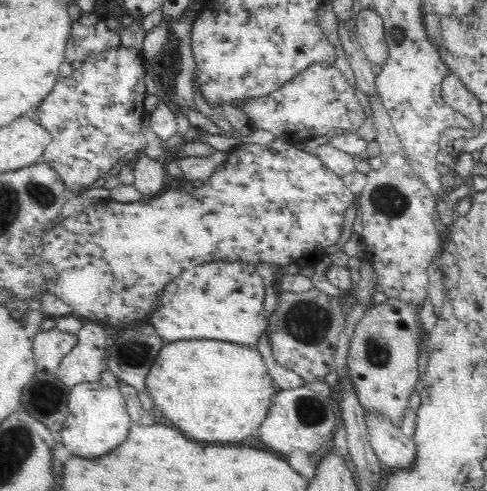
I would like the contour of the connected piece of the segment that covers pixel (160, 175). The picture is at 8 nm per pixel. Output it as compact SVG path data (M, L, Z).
M141 150L141 156L133 160L134 184L133 186L145 197L157 196L167 187L167 171L161 159L151 158Z

